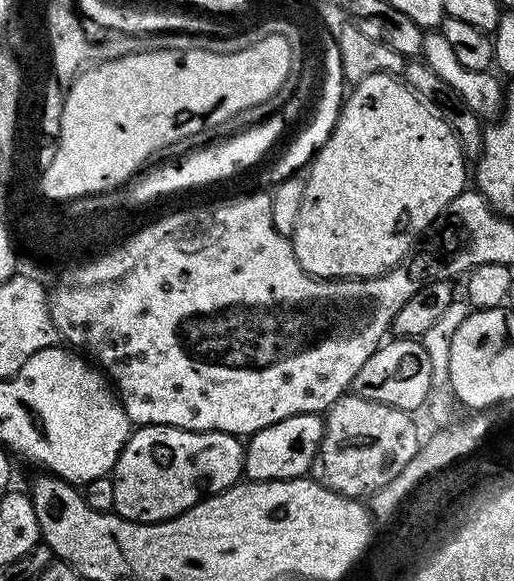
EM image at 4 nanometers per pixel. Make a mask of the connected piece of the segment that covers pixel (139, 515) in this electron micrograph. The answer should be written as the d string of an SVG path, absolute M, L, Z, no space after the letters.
M142 425L134 428L130 432L127 443L123 447L121 456L116 461L116 468L113 472L113 486L115 487L114 512L121 517L126 517L128 521L139 521L142 523L156 523L159 521L169 521L172 517L177 517L180 513L185 513L192 505L198 505L206 497L211 497L215 493L222 493L224 489L229 489L232 485L238 484L242 480L245 472L245 445L240 436L232 433L196 433L193 429L180 429L170 425Z

